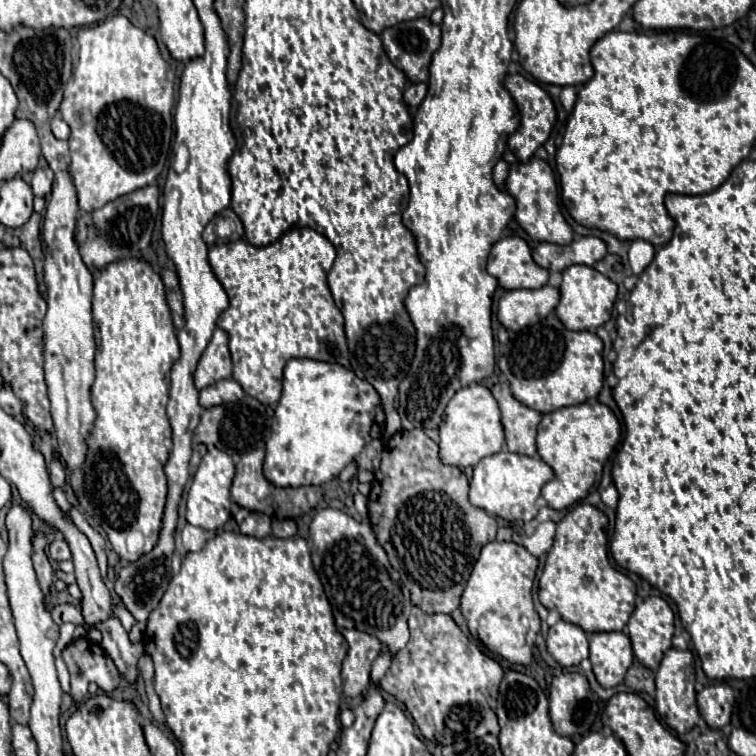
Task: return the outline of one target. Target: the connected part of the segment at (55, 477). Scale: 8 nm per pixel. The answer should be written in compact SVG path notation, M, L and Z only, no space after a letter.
M53 457L53 461L51 461L49 477L51 477L53 487L63 487L65 485L65 467L61 465L61 461L57 457Z

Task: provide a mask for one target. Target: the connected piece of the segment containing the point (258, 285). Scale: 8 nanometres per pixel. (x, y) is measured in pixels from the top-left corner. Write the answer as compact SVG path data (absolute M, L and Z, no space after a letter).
M293 227L283 237L267 247L253 247L247 241L219 243L209 249L209 263L215 277L221 281L229 295L229 307L219 315L217 325L229 333L229 349L233 355L233 379L243 387L243 391L263 405L275 407L282 392L283 369L289 359L315 359L339 363L351 369L349 349L343 329L343 315L337 309L331 291L327 287L327 273L335 261L335 247L331 241L309 229Z

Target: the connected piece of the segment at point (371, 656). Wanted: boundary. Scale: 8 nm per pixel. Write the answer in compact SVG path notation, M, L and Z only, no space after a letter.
M341 629L341 635L349 643L349 651L341 667L343 693L347 697L357 697L367 691L371 663L381 655L383 645L375 639L375 635L355 629Z

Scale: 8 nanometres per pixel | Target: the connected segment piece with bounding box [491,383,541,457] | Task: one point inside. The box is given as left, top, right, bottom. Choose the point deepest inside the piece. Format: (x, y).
(520, 422)

